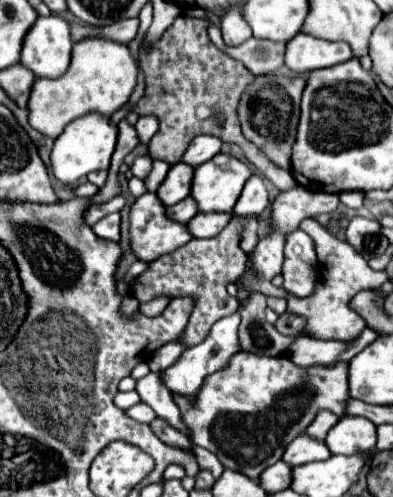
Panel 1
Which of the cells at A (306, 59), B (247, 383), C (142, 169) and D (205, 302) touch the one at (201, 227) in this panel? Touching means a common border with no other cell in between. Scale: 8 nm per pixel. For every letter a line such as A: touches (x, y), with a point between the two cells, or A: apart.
A: apart
B: apart
C: apart
D: touches (214, 235)

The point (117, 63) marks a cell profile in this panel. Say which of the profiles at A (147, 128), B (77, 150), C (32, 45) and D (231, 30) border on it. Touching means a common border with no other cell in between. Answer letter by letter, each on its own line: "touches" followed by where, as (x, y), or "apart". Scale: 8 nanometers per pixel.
A: apart
B: touches (82, 115)
C: touches (64, 72)
D: apart

